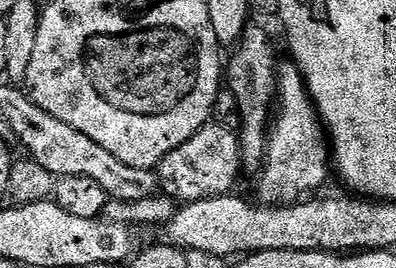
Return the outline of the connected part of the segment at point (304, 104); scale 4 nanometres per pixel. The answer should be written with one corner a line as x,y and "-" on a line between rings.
294,63
281,64
276,78
276,106
274,120
270,125
268,135
268,151
264,155
263,168
259,170
260,197
265,205
294,205
297,201
307,198
311,189
320,189
330,177
330,142
326,136
325,126
322,124
316,105
300,74
300,68

